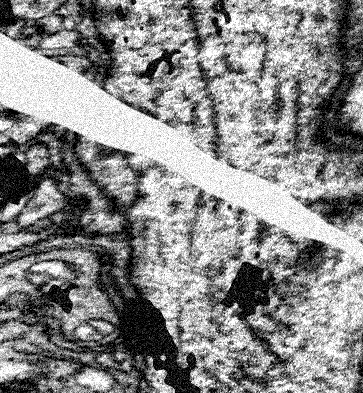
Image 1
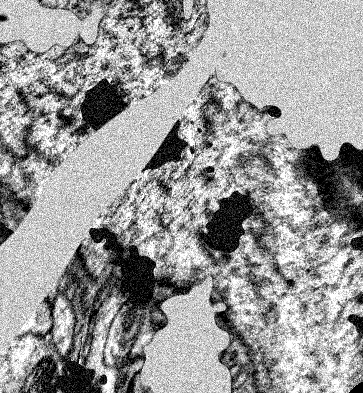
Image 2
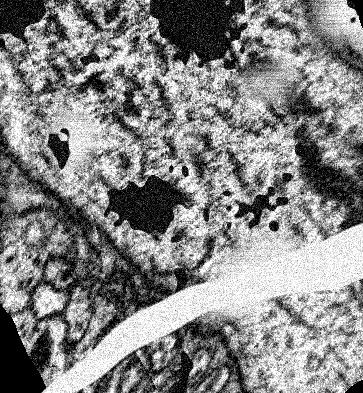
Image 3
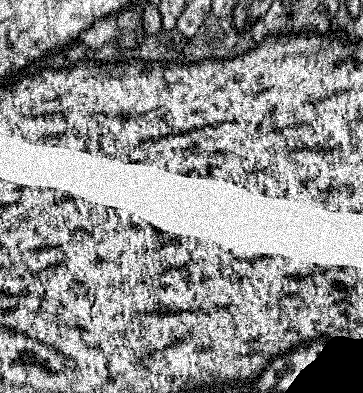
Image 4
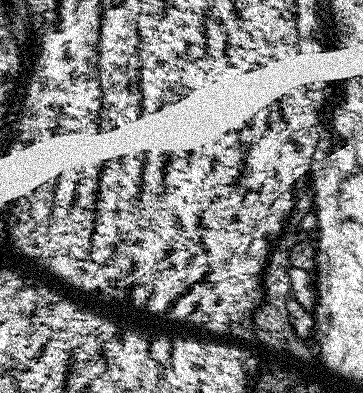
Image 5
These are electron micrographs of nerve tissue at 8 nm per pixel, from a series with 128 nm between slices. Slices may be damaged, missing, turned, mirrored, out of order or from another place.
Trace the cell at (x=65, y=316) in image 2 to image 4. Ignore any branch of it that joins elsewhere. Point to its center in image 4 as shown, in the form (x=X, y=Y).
(x=199, y=5)

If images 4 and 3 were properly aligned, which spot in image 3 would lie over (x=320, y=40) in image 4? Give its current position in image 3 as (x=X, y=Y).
(x=201, y=346)

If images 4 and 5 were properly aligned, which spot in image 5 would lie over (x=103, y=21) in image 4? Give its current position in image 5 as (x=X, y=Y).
(x=323, y=194)

